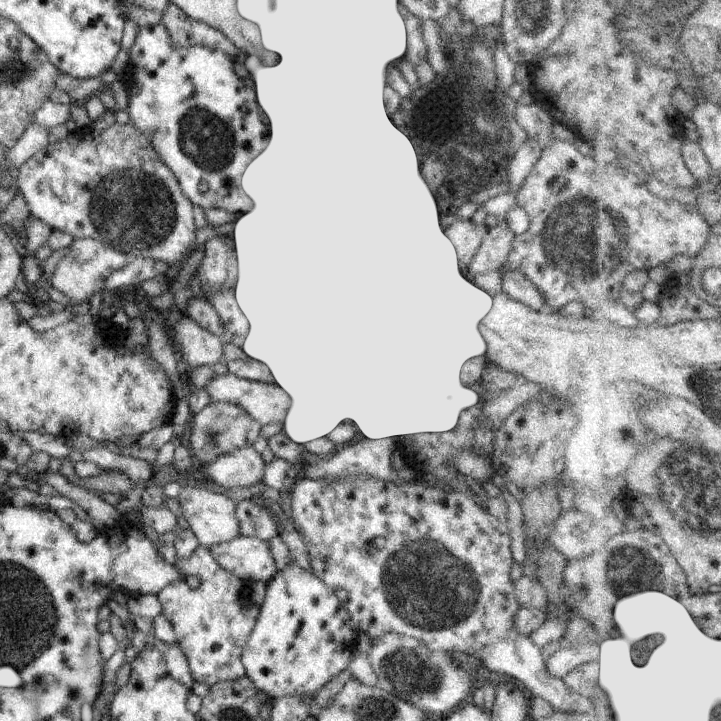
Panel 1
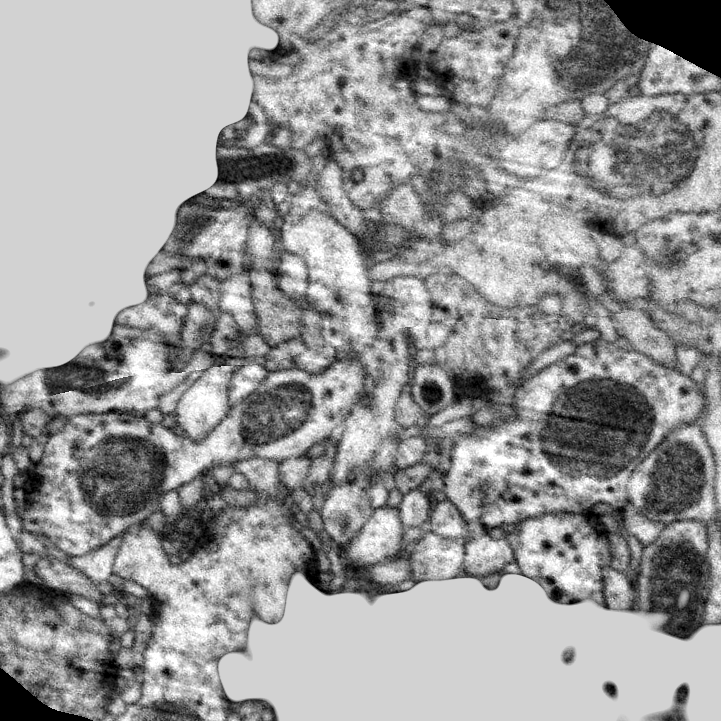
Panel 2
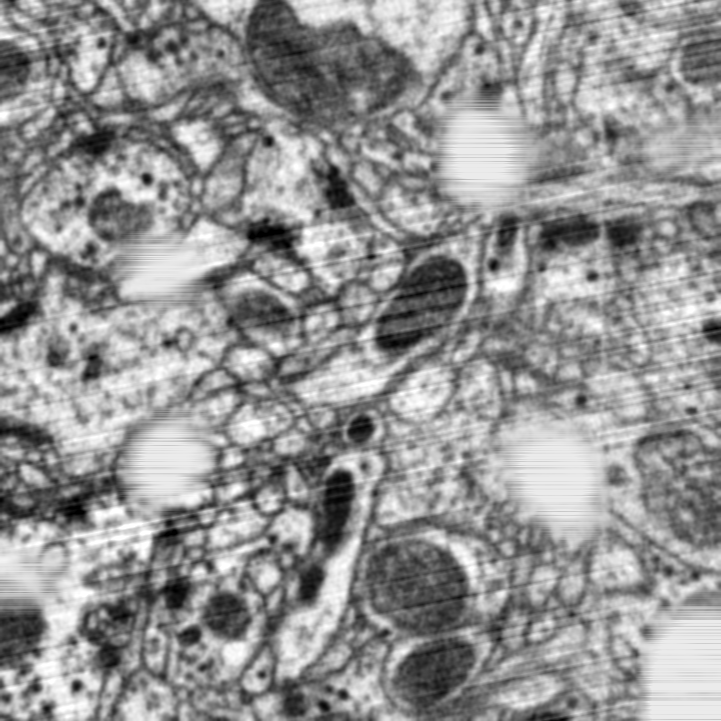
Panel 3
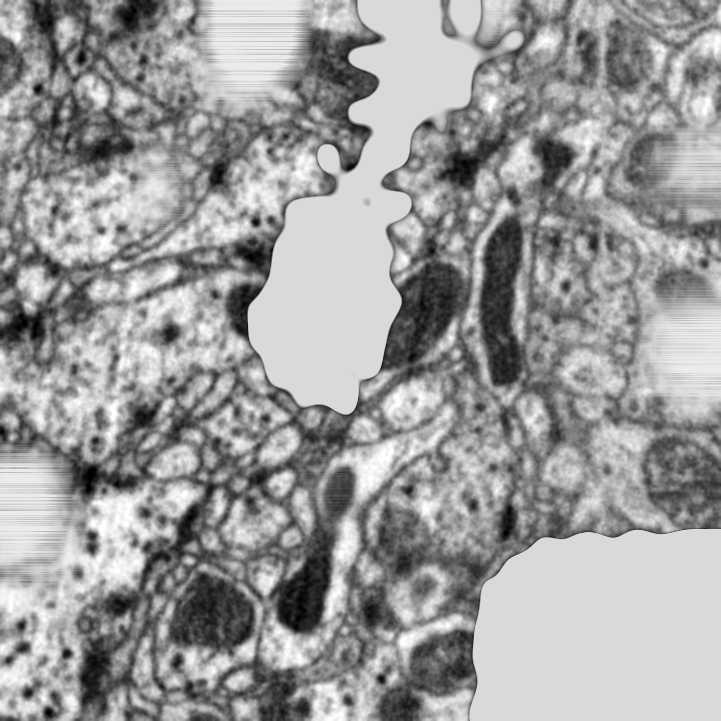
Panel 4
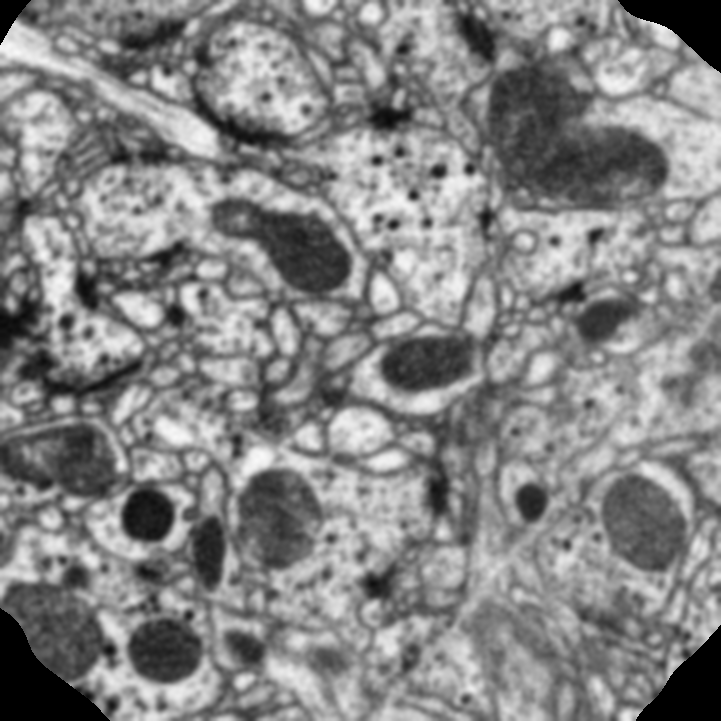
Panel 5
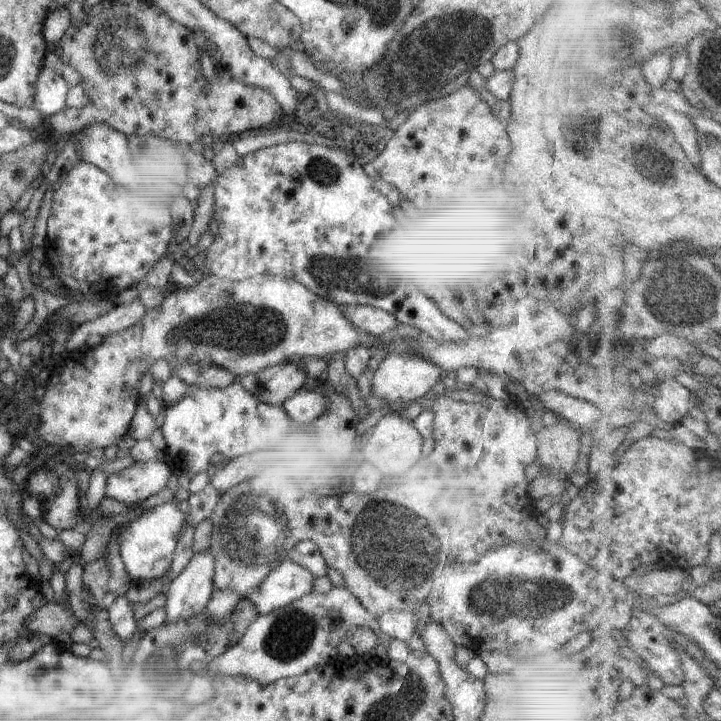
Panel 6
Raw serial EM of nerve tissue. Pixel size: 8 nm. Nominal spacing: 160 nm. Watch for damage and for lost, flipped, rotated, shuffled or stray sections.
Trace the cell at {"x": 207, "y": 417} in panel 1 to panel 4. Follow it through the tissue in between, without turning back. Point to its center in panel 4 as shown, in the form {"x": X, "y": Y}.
{"x": 225, "y": 382}

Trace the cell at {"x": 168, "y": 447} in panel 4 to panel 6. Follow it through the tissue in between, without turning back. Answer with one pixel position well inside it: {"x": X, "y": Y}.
{"x": 140, "y": 481}

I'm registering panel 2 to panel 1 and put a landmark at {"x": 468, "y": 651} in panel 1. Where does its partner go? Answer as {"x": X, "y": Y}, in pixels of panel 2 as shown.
{"x": 676, "y": 426}

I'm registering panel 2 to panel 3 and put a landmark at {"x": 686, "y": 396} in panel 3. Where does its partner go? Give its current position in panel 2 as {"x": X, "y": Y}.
{"x": 554, "y": 109}

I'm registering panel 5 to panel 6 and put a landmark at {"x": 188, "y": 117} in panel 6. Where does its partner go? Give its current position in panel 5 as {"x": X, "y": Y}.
{"x": 397, "y": 55}

